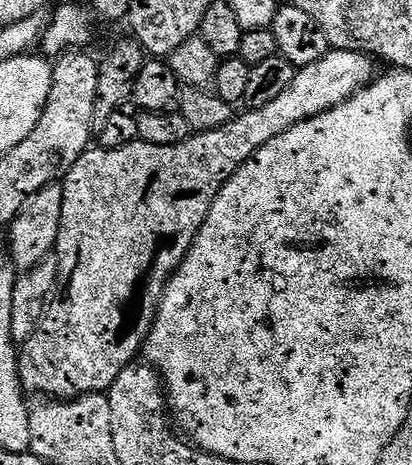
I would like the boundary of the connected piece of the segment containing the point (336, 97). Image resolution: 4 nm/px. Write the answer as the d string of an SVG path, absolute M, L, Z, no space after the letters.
M332 49L325 55L321 60L317 60L317 64L309 64L308 66L300 66L296 69L295 78L292 80L290 84L287 85L285 90L281 92L279 96L277 96L277 100L273 100L269 104L265 104L265 108L257 108L256 110L249 110L243 113L240 113L238 116L235 116L231 119L230 122L227 122L223 127L219 127L213 131L205 131L203 133L192 133L190 138L186 138L181 144L177 144L176 146L154 146L153 144L149 144L148 142L134 141L131 142L127 146L122 146L121 148L117 148L116 150L105 150L102 148L88 148L85 153L73 165L71 165L70 170L67 171L65 177L62 179L61 185L63 188L63 207L61 208L61 220L60 220L60 228L59 228L59 238L56 240L56 244L54 247L54 253L59 253L59 270L57 269L57 282L61 287L54 291L53 297L47 304L46 314L43 315L43 318L40 319L39 325L36 327L30 339L27 342L22 343L21 349L18 351L17 357L19 359L19 380L24 389L24 391L30 392L31 390L35 394L43 394L39 396L46 396L51 400L70 400L72 398L78 398L81 394L93 394L96 392L103 392L108 389L108 386L104 384L104 382L95 382L95 378L99 378L99 374L103 374L103 366L107 366L107 354L111 355L111 342L115 342L115 330L119 330L119 310L122 310L125 314L128 313L129 307L132 305L133 300L130 298L115 298L115 294L130 294L132 298L136 297L137 294L137 284L143 278L143 273L146 272L147 269L150 268L151 265L154 264L155 260L157 260L157 255L160 253L155 249L155 242L159 242L159 238L163 238L163 234L175 234L175 230L191 230L191 218L187 218L187 214L191 214L191 210L199 210L199 206L203 206L203 202L207 201L207 194L216 194L219 187L223 185L224 182L227 181L228 178L231 177L232 174L235 173L239 167L245 165L249 159L255 154L255 151L260 150L265 143L269 140L273 140L277 136L281 136L286 130L289 128L293 128L297 123L304 122L305 120L309 120L310 118L317 117L318 114L323 114L326 110L332 110L334 106L339 106L343 102L349 100L353 97L354 94L358 93L359 90L362 90L364 86L368 86L372 83L373 79L376 77L377 71L375 71L375 66L377 67L377 62L374 57L370 54L360 54L358 50L336 50Z

